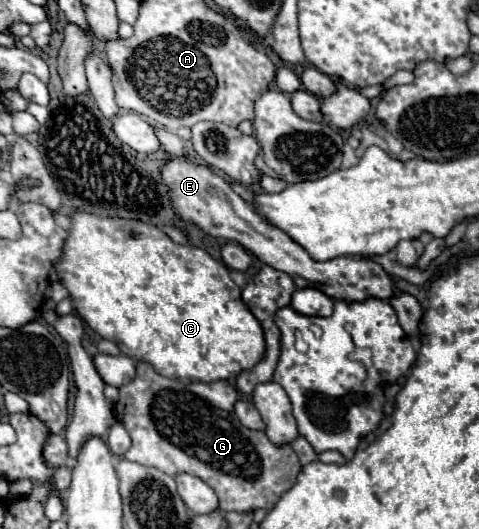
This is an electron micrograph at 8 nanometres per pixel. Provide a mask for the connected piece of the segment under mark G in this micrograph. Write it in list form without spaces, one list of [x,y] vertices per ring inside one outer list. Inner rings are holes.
[[[138,363],[134,381],[120,387],[120,399],[116,403],[116,417],[132,437],[132,445],[124,453],[124,457],[128,461],[156,467],[166,475],[190,473],[200,477],[216,491],[222,511],[240,513],[248,513],[254,509],[270,511],[280,499],[280,495],[296,483],[296,477],[302,471],[302,467],[290,445],[276,447],[268,441],[264,431],[252,431],[244,425],[236,425],[240,423],[238,417],[234,415],[234,403],[238,401],[238,397],[240,397],[238,391],[228,381],[186,385],[180,383],[178,379],[158,375],[150,363]]]

